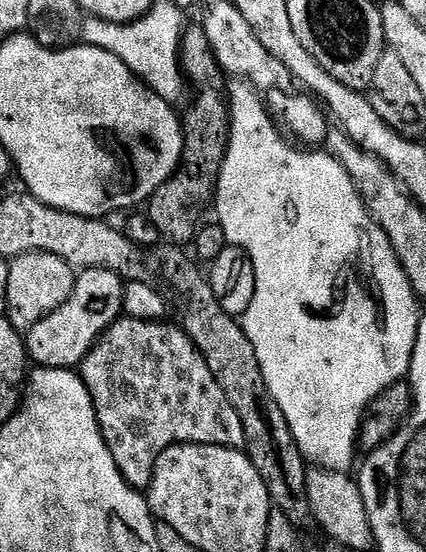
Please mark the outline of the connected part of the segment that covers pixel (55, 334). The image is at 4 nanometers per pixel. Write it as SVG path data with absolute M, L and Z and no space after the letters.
M85 268L76 277L76 285L58 310L26 333L28 359L41 368L79 369L86 354L95 346L105 330L119 320L124 310L125 281L118 274L101 268Z

